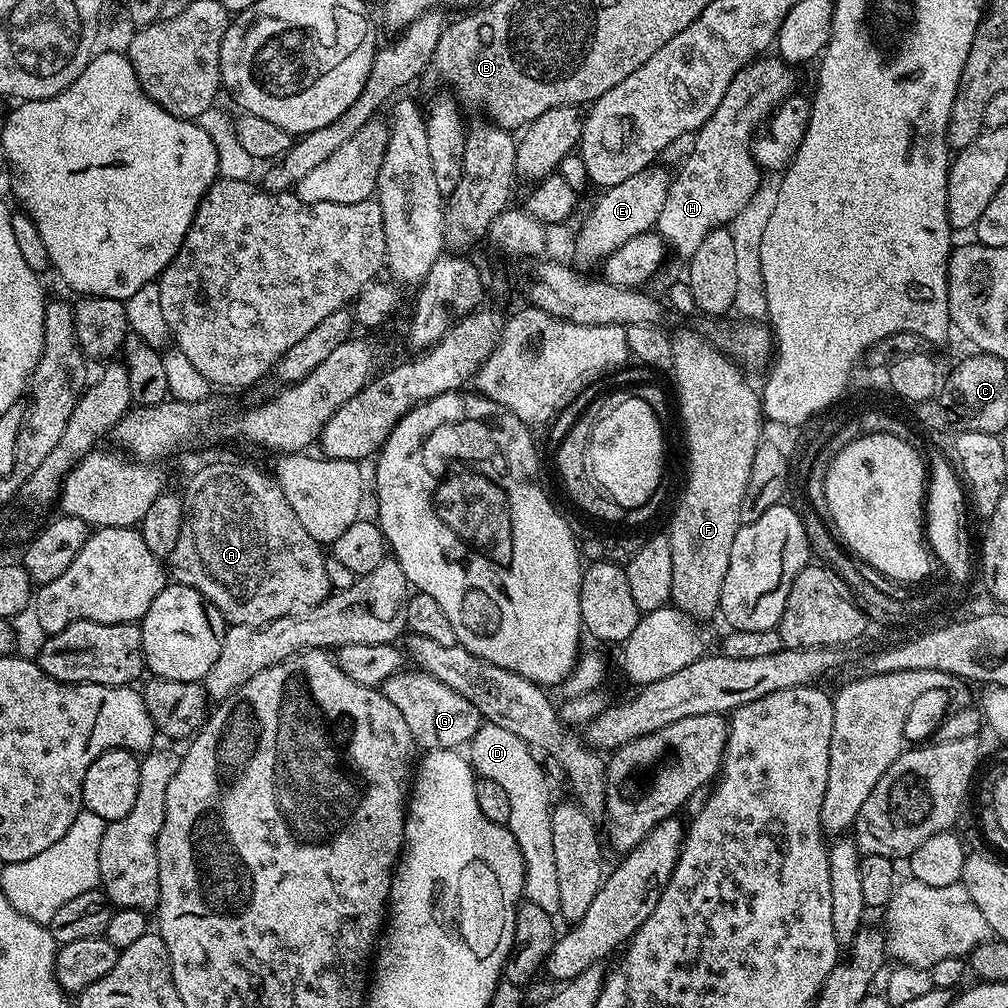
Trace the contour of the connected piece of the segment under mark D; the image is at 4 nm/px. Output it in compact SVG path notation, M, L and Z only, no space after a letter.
M484 722L469 743L468 750L476 774L501 786L510 800L510 818L506 828L523 854L525 899L547 912L557 913L560 903L555 873L552 804L544 772L531 753L531 747L510 730Z

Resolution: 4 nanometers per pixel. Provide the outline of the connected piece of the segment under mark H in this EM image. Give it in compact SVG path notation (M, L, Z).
M757 58L747 64L730 82L730 90L718 102L718 110L710 114L691 141L692 153L671 177L662 214L658 214L655 231L680 262L688 261L702 246L702 238L713 228L728 226L746 202L754 195L762 170L752 157L752 137L771 117L777 106L793 95L796 76L779 58Z

